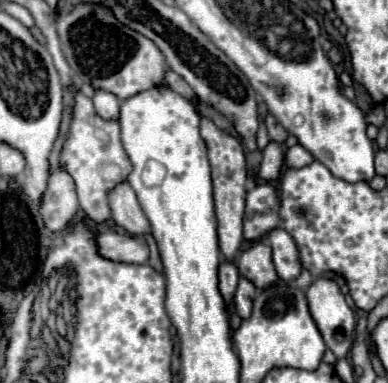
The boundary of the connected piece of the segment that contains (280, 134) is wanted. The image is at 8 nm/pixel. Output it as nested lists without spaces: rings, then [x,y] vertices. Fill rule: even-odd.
[[[266,114],[264,122],[266,122],[266,128],[268,128],[270,140],[276,140],[276,142],[284,142],[284,140],[288,138],[288,130],[286,130],[284,126],[280,126],[272,114]]]

